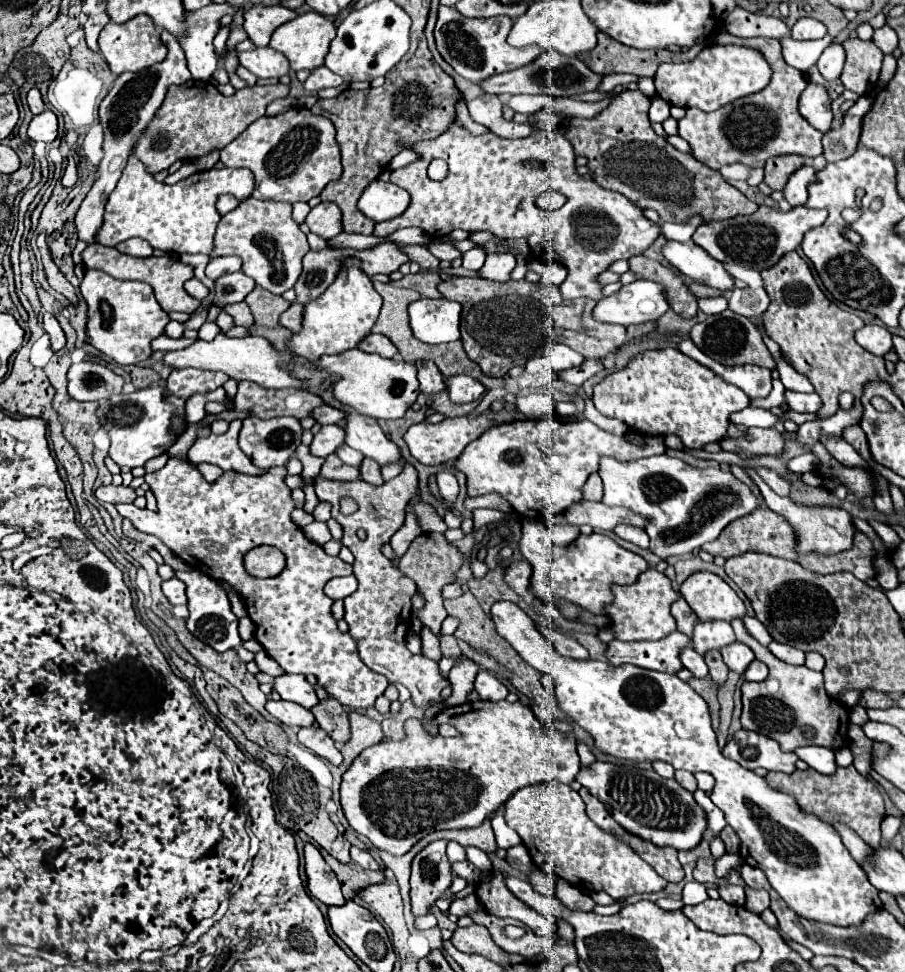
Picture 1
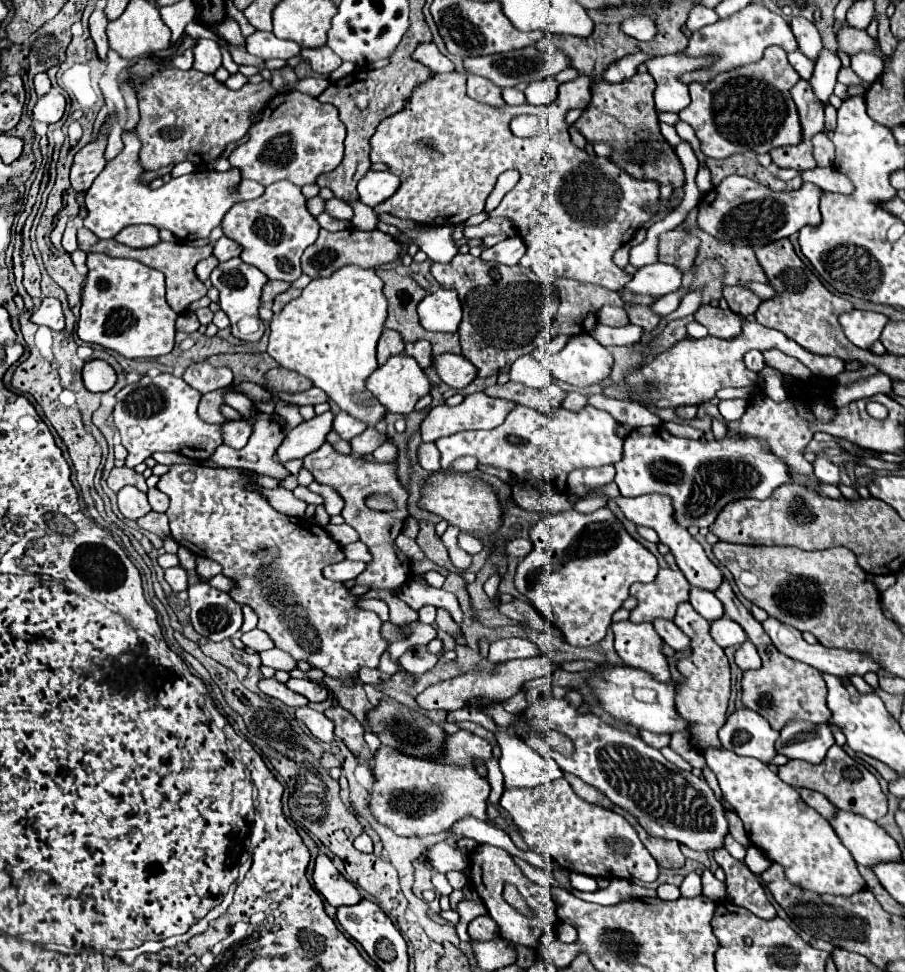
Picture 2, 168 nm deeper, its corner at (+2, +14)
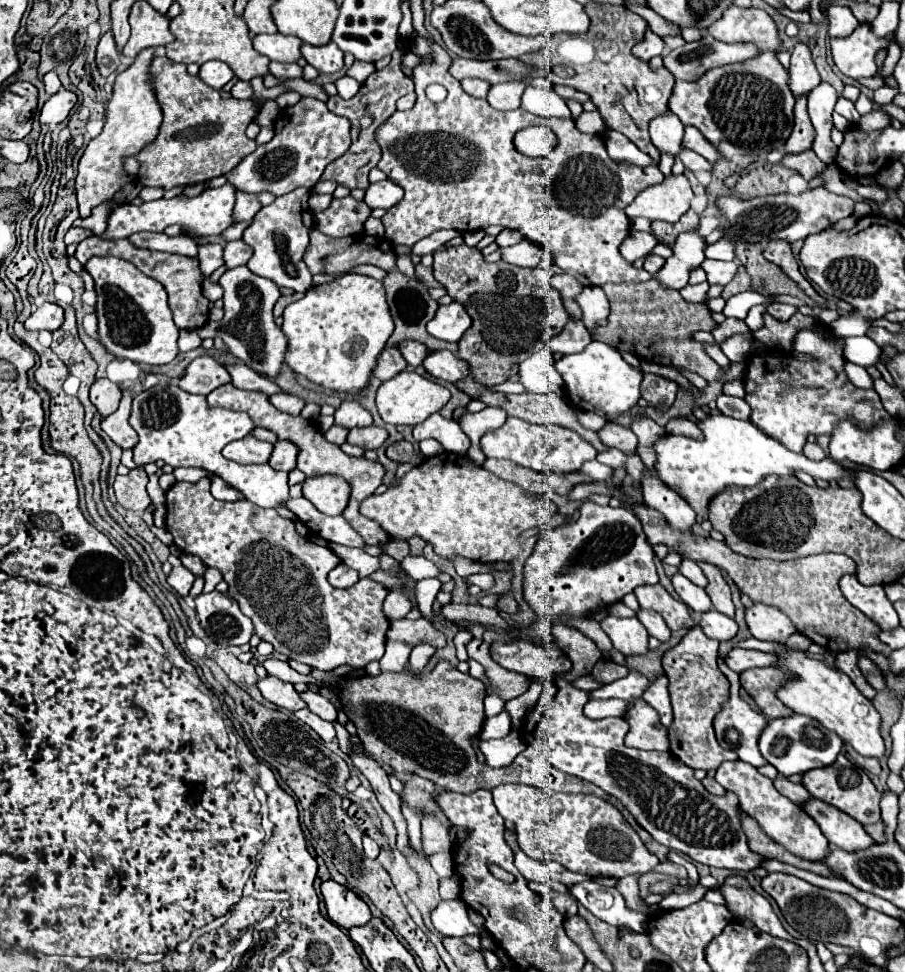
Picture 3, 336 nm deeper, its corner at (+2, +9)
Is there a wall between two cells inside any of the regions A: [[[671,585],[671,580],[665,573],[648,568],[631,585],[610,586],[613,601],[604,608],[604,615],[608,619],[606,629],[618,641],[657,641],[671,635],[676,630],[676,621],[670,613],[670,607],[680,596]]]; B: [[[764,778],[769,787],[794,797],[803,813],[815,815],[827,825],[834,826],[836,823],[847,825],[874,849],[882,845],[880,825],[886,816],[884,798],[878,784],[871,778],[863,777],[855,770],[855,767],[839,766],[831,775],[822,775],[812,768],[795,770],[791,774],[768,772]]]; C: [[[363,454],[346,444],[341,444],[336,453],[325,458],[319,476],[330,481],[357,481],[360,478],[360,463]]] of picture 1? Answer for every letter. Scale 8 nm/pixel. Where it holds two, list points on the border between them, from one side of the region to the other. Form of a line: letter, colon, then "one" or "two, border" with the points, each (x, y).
A: one
B: one
C: two, border (335, 454), (346, 464), (358, 468)

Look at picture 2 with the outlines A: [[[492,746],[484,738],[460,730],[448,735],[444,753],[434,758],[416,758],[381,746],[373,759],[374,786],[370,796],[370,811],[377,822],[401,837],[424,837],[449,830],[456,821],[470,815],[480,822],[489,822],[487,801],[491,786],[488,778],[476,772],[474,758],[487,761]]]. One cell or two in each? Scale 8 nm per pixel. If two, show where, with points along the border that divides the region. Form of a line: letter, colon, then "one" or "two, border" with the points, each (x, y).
A: one

